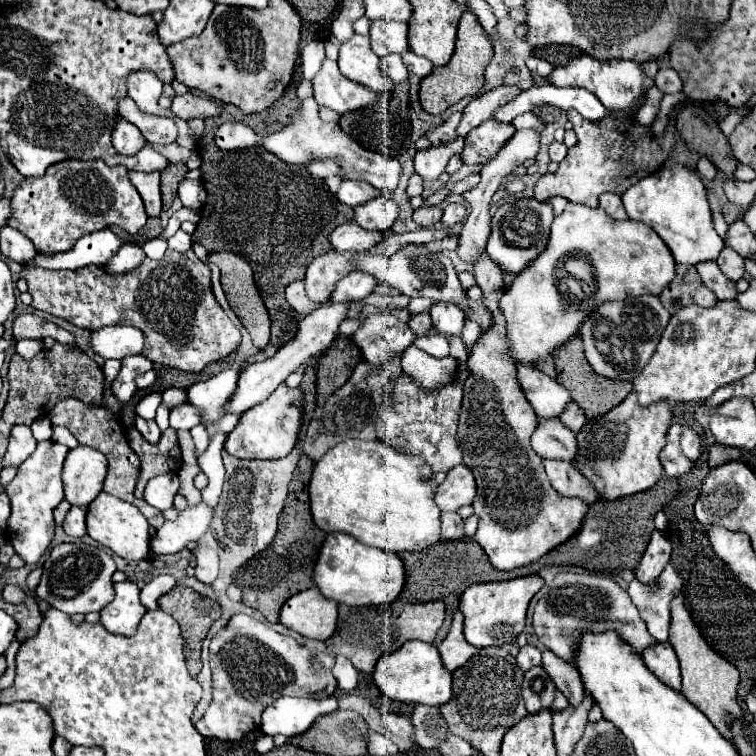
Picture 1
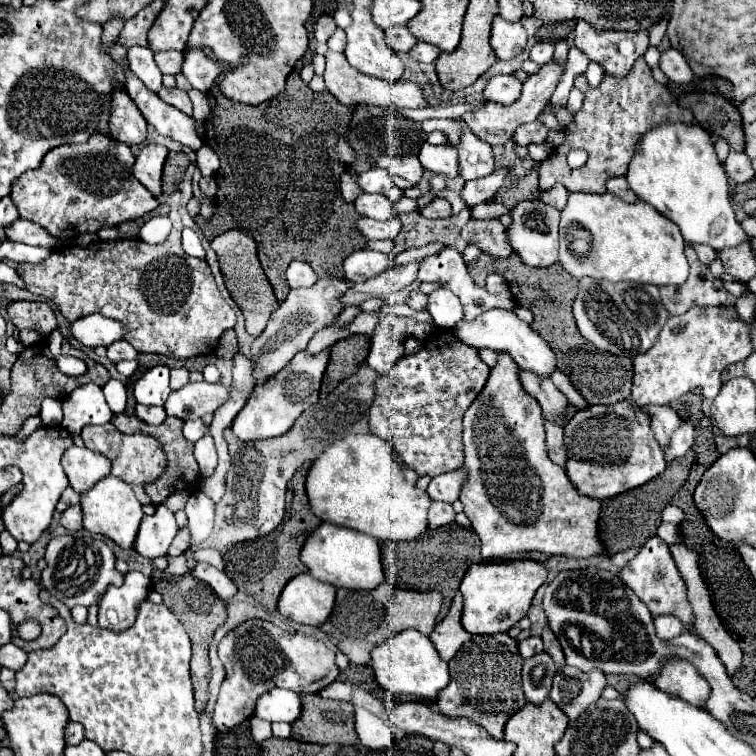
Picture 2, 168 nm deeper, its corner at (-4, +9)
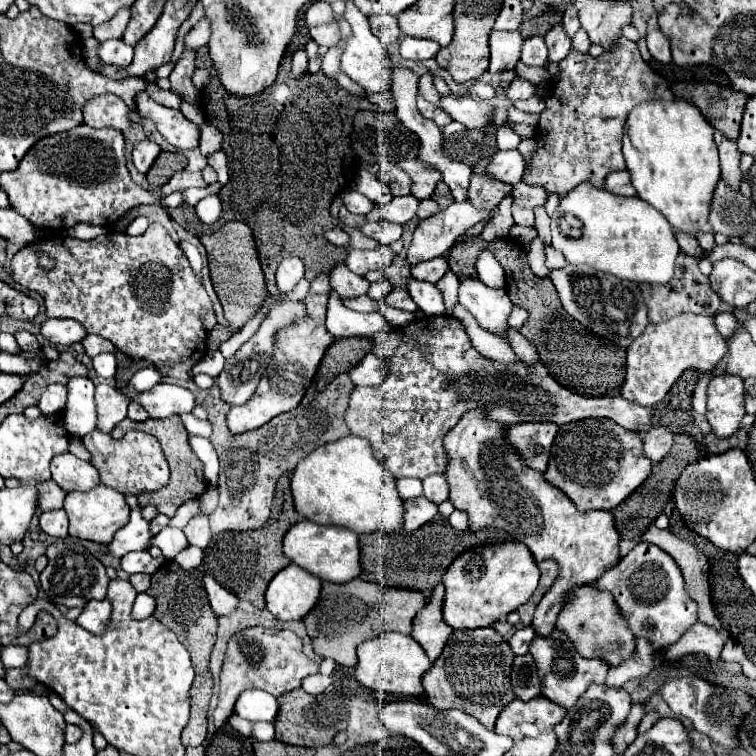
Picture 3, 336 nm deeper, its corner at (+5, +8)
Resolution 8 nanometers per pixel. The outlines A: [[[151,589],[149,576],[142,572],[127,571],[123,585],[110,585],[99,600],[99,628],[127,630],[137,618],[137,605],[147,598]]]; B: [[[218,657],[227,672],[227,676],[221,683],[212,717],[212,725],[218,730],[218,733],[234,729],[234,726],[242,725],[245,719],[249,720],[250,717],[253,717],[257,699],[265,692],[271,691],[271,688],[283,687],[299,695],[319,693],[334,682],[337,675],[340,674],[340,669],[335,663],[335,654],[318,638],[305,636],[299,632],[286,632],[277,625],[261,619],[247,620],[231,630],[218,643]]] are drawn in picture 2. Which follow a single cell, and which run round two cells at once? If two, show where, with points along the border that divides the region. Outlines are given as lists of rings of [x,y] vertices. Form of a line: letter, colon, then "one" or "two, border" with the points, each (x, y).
A: one
B: one

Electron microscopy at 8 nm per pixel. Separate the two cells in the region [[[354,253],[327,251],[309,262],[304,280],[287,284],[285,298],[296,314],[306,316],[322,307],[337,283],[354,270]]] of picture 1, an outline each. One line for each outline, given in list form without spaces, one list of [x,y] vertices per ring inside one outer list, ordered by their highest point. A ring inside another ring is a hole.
[[[330,250],[310,261],[304,277],[307,296],[321,304],[327,302],[337,283],[354,270],[353,257],[351,252]]]
[[[304,280],[293,281],[293,283],[287,284],[285,298],[289,302],[289,306],[295,310],[296,314],[300,314],[300,316],[309,315],[315,312],[317,308],[322,307],[321,303],[312,301],[307,296]]]

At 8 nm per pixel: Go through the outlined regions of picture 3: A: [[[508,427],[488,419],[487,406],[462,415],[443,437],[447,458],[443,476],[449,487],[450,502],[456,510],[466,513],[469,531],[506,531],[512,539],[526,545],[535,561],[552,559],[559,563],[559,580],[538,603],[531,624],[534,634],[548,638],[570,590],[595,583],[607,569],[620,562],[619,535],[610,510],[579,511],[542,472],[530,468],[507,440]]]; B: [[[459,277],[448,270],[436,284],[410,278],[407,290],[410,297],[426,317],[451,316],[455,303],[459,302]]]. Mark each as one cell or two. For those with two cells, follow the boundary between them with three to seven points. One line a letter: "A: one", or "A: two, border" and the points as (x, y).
A: one
B: two, border (435, 284), (442, 295), (446, 314)

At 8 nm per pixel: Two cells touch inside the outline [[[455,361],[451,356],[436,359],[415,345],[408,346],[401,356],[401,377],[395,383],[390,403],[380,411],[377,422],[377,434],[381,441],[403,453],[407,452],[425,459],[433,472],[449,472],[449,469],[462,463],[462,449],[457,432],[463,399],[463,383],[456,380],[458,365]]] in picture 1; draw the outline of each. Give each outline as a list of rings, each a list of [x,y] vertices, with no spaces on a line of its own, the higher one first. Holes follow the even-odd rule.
[[[411,345],[403,350],[401,356],[402,374],[412,379],[420,389],[433,392],[456,380],[458,365],[455,361],[451,356],[436,359]]]
[[[401,374],[390,403],[380,411],[378,438],[403,453],[425,459],[433,472],[449,472],[449,469],[462,463],[462,449],[457,437],[462,399],[463,383],[459,380],[428,392],[420,389],[407,375]]]

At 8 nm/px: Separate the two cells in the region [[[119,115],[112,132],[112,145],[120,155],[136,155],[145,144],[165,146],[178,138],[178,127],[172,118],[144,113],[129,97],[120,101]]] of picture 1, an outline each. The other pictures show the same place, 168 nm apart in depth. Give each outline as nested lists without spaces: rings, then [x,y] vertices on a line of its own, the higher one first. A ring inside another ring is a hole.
[[[129,97],[119,103],[119,115],[123,120],[135,125],[145,137],[146,144],[168,145],[178,138],[178,127],[172,118],[162,114],[148,114],[140,111]]]
[[[122,118],[117,120],[112,132],[112,145],[120,155],[136,155],[145,144],[145,137],[135,125]]]

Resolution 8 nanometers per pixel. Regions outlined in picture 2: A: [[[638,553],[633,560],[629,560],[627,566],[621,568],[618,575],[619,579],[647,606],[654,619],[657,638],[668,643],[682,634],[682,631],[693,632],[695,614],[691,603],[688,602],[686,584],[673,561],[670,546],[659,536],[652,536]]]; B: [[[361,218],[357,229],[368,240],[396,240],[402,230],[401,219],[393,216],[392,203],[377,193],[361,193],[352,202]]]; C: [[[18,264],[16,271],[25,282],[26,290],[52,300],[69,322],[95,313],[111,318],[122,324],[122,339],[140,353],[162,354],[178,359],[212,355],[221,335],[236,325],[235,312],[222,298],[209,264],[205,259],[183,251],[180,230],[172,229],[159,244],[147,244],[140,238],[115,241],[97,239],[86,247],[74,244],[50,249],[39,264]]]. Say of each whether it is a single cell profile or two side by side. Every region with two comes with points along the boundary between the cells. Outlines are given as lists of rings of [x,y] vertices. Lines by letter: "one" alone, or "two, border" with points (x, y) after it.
A: two, border (653, 618), (661, 614), (673, 615), (684, 630)
B: two, border (392, 216), (383, 220), (365, 216), (361, 217)
C: one

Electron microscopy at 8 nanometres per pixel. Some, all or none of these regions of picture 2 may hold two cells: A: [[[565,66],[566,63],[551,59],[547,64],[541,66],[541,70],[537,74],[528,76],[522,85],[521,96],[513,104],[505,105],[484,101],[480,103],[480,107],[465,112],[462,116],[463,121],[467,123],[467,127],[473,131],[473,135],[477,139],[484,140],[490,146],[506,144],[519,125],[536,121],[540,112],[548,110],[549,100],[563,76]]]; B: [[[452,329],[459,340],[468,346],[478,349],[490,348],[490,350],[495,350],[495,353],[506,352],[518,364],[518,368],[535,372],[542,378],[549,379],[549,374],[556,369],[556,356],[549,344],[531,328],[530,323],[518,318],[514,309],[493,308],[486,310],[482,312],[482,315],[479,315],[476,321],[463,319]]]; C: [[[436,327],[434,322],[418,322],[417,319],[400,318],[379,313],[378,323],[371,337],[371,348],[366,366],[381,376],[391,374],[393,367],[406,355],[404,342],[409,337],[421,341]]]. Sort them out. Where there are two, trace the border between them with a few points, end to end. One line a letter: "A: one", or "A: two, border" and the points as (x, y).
A: one
B: one
C: one

